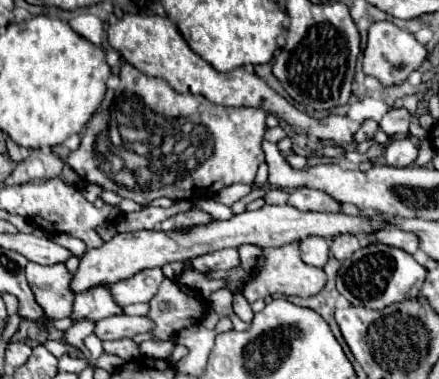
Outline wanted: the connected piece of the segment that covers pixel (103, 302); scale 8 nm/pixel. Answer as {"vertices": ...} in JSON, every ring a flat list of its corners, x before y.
{"vertices":[[93,287,85,293,75,295,75,303,71,311,73,323,79,323,83,319,97,323,113,315,121,315,121,307,115,305,107,287]]}

